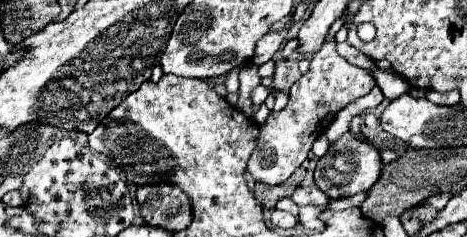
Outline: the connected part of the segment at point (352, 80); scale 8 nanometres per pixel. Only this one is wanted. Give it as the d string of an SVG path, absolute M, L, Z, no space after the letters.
M336 39L326 41L320 51L314 53L308 73L292 85L290 103L282 111L272 111L266 123L260 125L256 149L250 155L246 167L250 177L266 185L284 183L308 157L312 143L324 133L324 129L330 125L330 119L334 119L334 115L348 103L364 97L374 85L376 81L368 71L350 65L336 53Z

